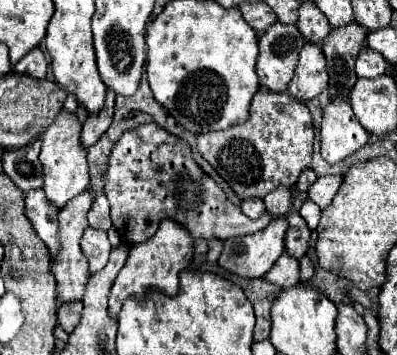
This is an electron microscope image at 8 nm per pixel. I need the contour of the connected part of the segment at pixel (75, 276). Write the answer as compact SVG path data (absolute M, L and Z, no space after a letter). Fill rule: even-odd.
M86 190L80 196L76 196L74 200L70 200L70 204L66 204L66 208L62 208L58 212L58 242L60 242L60 250L58 254L52 258L52 274L56 276L58 282L58 298L60 302L78 302L82 300L84 292L86 292L86 280L90 278L88 272L88 262L80 250L80 238L84 234L84 228L88 226L86 214L92 206L92 192Z

